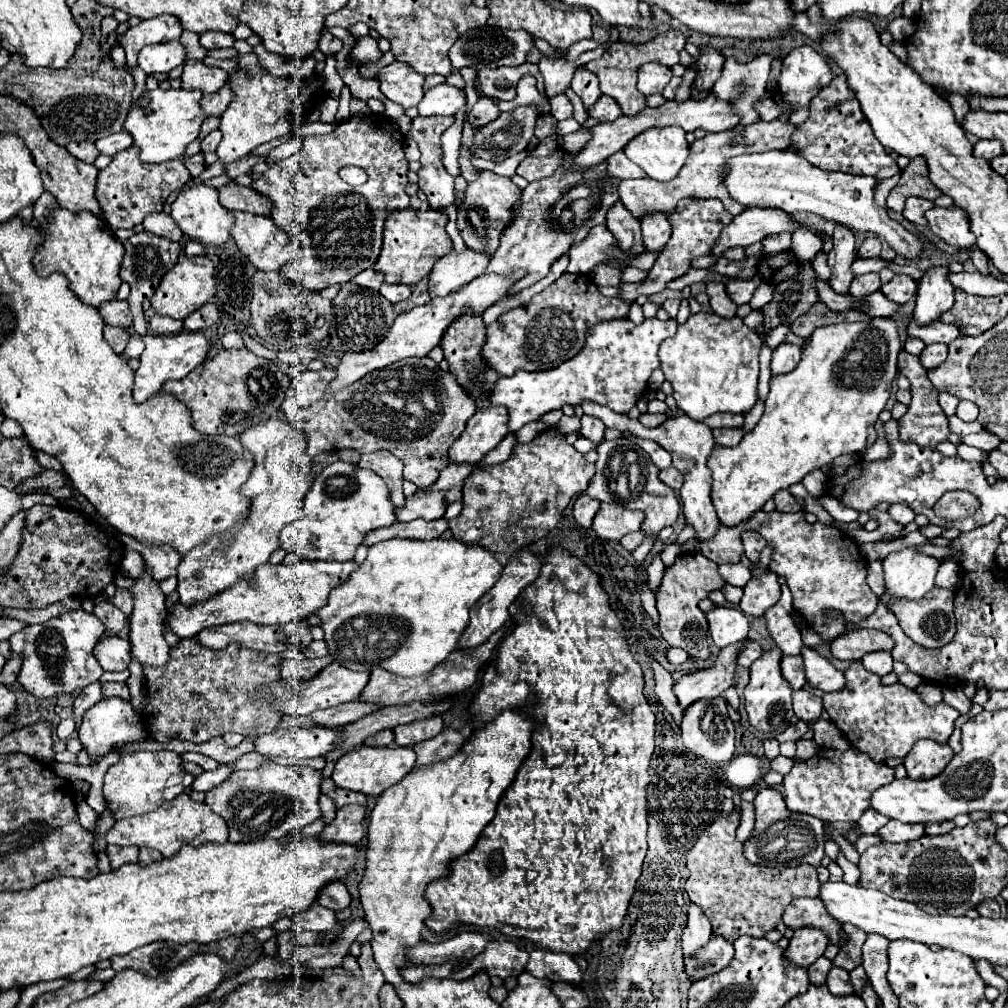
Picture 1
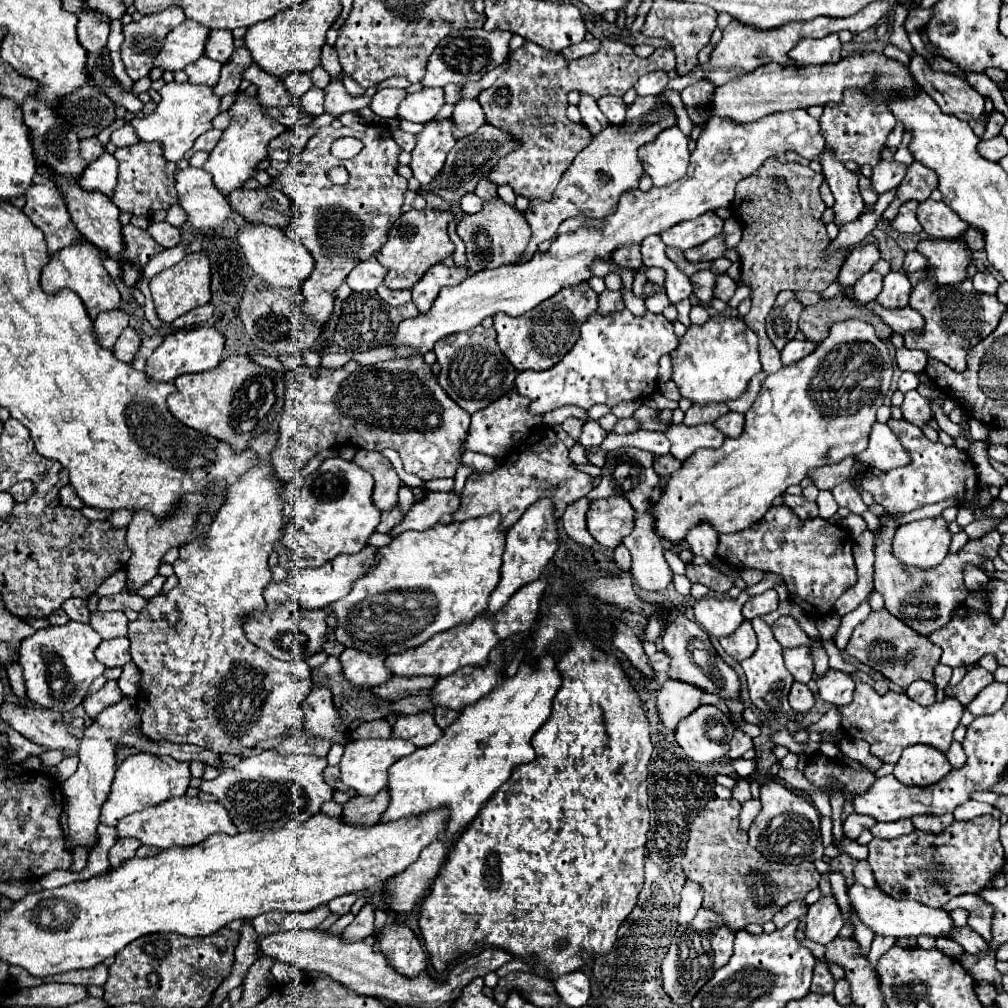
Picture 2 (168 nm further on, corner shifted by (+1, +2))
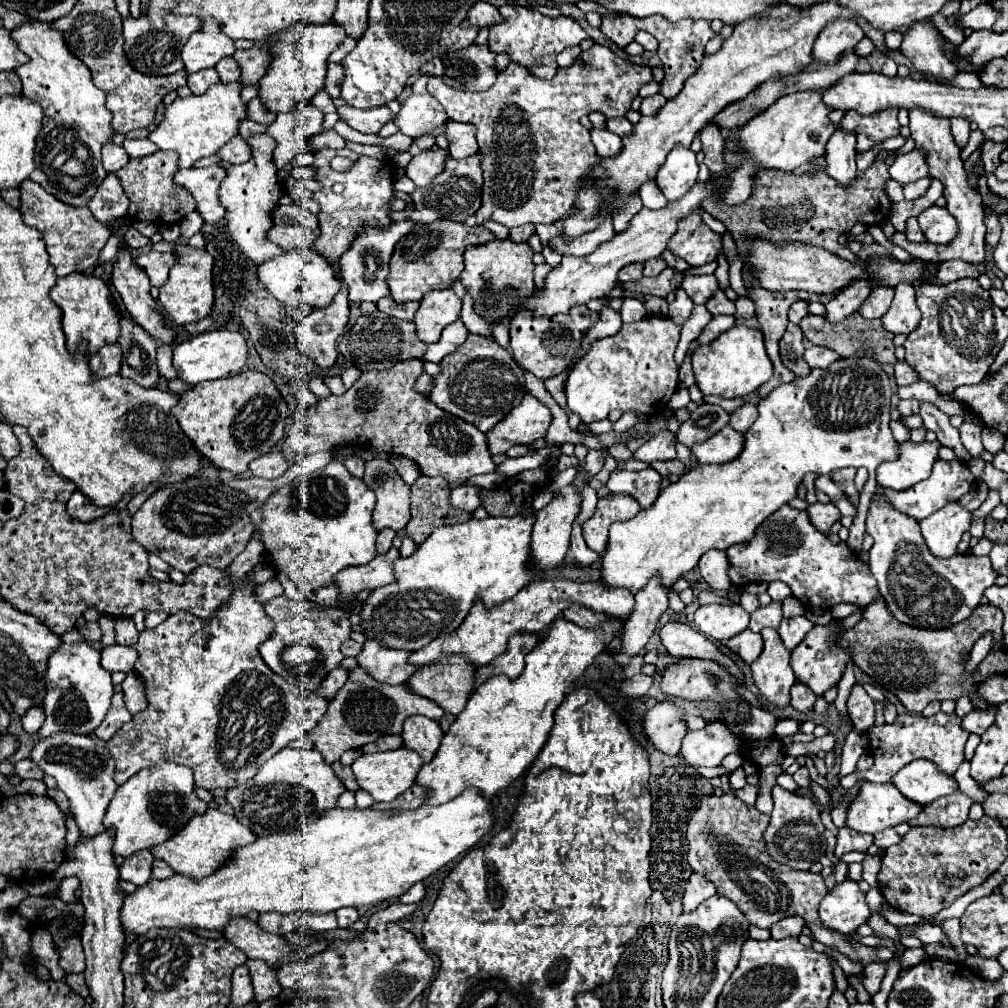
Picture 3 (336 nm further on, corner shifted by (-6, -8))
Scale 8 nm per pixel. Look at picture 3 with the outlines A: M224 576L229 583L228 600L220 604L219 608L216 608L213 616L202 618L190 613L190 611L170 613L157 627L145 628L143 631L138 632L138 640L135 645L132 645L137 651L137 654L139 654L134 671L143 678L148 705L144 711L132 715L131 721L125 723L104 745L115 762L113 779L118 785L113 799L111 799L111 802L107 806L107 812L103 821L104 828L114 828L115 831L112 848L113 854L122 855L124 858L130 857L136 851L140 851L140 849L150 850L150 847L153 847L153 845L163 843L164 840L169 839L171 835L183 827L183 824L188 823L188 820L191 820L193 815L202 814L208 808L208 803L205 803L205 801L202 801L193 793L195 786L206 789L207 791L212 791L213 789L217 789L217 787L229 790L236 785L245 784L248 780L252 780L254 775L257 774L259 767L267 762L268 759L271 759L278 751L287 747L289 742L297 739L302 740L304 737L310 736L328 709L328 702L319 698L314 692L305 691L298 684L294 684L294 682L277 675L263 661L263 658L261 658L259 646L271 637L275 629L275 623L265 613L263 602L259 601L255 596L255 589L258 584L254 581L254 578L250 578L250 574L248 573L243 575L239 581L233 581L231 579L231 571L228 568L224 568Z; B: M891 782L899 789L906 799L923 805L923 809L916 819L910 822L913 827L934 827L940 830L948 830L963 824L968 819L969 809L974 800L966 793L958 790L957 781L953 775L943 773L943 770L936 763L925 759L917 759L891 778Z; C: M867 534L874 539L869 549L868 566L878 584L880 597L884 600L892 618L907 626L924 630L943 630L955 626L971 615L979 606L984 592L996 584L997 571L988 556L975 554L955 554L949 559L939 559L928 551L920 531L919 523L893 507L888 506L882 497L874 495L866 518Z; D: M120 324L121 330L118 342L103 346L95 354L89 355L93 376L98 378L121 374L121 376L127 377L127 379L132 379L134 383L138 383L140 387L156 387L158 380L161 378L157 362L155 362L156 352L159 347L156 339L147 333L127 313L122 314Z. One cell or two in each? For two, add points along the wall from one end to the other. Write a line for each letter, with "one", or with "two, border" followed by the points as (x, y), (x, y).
A: two, border (196, 785), (193, 782), (192, 771), (188, 766), (165, 761), (141, 768), (118, 786)
B: two, border (958, 790), (939, 797), (923, 806)
C: one
D: two, border (118, 342), (121, 348), (120, 373)

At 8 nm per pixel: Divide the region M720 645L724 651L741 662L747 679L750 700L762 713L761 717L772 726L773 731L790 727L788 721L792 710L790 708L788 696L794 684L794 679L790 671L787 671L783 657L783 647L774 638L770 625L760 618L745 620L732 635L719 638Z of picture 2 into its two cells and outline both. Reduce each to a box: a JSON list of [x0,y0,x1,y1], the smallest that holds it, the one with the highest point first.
[[741,618,795,731],[719,620,757,662]]

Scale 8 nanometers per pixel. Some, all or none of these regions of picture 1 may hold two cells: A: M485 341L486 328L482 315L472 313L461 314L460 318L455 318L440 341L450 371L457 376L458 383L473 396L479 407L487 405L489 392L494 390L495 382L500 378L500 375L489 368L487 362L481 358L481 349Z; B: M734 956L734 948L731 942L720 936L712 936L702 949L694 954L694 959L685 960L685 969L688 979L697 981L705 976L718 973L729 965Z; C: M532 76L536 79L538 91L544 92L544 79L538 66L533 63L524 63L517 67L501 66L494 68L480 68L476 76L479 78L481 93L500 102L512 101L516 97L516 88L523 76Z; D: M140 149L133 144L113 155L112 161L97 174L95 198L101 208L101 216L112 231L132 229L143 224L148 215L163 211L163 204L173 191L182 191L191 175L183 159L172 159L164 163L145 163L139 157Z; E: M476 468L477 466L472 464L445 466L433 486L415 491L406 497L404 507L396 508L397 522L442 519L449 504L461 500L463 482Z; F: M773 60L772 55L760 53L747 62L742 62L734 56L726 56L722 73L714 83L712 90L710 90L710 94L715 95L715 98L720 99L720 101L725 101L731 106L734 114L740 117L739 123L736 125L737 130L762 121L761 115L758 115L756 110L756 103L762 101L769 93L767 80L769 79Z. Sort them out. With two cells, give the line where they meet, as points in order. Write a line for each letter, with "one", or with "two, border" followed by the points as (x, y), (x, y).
A: one
B: one
C: one
D: one
E: one
F: one

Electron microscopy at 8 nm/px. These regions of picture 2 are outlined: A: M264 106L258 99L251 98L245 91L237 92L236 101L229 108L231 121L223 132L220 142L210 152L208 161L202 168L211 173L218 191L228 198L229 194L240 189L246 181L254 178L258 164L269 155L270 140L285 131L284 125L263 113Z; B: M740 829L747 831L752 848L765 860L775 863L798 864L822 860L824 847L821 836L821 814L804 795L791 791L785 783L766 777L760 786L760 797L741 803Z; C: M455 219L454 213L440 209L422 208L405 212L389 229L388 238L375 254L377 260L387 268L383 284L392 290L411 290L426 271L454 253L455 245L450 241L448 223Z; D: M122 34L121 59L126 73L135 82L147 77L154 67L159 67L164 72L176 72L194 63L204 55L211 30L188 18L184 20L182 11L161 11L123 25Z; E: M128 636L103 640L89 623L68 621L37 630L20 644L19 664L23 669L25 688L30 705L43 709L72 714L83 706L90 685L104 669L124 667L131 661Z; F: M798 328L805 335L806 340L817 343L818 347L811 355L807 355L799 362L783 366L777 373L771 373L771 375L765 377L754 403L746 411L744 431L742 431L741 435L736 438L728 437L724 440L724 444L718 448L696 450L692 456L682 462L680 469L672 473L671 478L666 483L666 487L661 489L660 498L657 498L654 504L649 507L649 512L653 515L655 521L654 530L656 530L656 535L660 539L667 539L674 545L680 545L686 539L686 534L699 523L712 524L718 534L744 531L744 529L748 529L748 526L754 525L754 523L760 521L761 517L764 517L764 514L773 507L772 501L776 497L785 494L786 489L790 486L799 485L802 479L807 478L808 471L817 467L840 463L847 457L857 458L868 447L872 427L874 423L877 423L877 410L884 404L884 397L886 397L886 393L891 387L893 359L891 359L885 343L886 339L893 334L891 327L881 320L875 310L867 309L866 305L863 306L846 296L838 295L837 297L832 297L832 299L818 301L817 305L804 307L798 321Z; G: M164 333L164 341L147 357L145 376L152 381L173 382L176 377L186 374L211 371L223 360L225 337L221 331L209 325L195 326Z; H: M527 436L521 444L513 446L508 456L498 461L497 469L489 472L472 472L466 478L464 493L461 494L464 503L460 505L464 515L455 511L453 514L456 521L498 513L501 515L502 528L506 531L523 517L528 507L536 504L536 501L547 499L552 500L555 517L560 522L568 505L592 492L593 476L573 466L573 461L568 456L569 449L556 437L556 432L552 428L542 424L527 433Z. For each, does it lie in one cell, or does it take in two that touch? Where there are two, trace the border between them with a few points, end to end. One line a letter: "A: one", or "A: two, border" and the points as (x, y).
A: one
B: two, border (759, 798), (760, 810), (747, 830)
C: one
D: two, border (184, 20), (163, 39), (163, 44), (152, 59), (152, 63), (155, 66)
E: two, border (103, 640), (95, 648), (94, 655), (106, 667)
F: two, border (884, 341), (875, 334), (873, 327), (864, 320), (848, 318), (835, 322), (819, 344)
G: one
H: one

